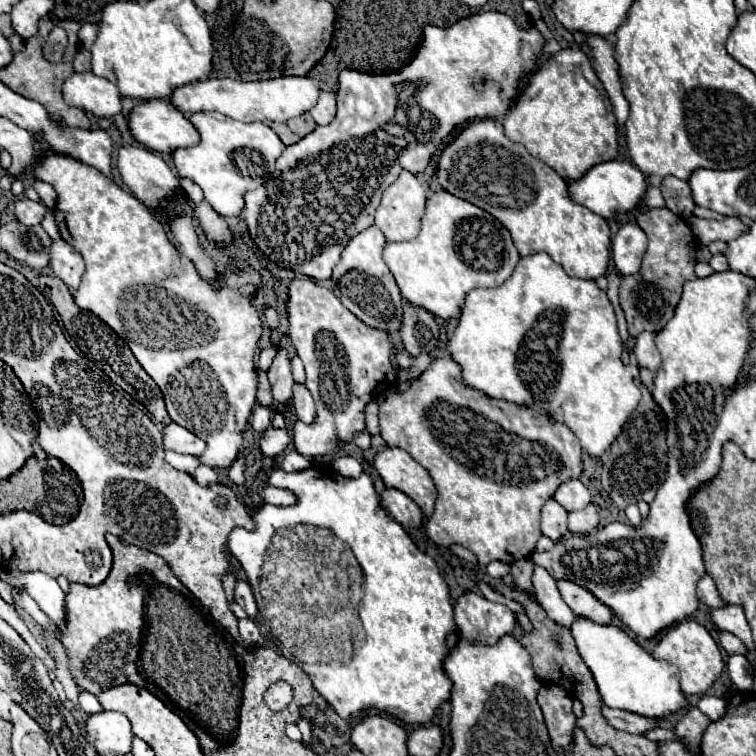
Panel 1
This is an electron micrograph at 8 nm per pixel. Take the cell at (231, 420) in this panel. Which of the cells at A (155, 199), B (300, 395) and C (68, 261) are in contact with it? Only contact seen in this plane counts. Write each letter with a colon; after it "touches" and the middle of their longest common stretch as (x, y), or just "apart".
A: touches (133, 196)
B: apart
C: touches (80, 255)

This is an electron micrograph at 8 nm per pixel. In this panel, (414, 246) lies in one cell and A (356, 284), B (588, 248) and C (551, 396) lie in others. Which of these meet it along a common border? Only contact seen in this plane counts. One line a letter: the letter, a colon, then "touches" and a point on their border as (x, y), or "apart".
A: touches (391, 273)
B: touches (488, 213)
C: touches (486, 287)

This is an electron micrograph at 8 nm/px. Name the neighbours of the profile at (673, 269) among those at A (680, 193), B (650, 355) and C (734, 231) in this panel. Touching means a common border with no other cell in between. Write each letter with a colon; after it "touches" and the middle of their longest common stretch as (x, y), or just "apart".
A: touches (675, 213)
B: touches (642, 332)
C: touches (692, 232)

